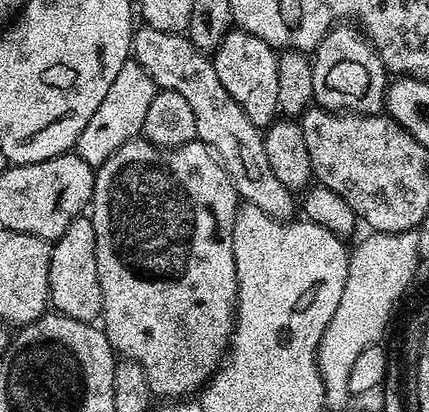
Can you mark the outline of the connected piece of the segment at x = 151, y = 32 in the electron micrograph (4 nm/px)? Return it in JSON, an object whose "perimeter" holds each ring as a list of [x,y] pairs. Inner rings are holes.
{"perimeter":[[[147,25],[135,28],[131,54],[135,62],[141,63],[150,73],[159,90],[182,93],[182,97],[190,101],[190,109],[194,109],[196,139],[212,148],[226,169],[237,196],[244,203],[258,205],[258,209],[270,217],[291,220],[295,216],[292,214],[298,211],[297,196],[286,189],[286,185],[278,181],[274,169],[270,169],[264,131],[256,127],[254,121],[250,121],[250,117],[242,111],[242,105],[226,91],[222,81],[218,81],[218,73],[211,58],[196,48],[187,34],[159,31]]]}

